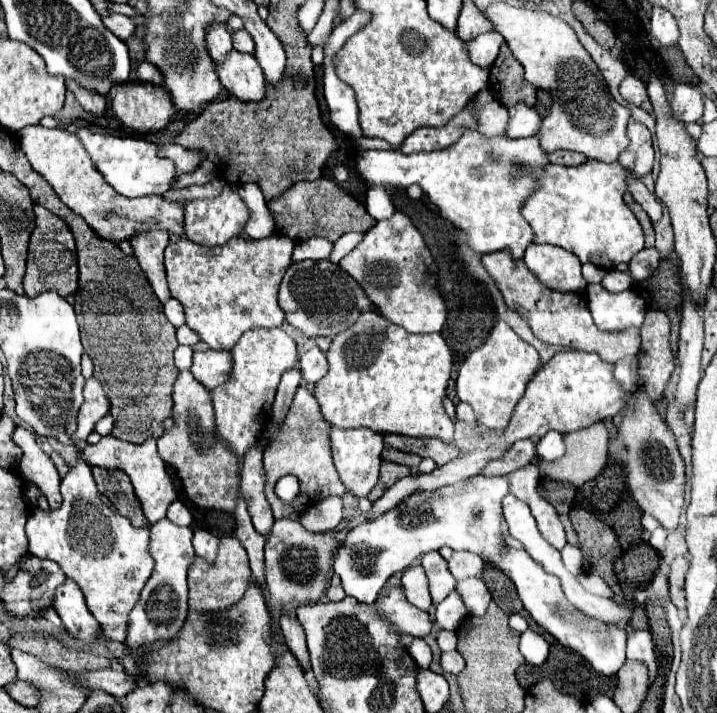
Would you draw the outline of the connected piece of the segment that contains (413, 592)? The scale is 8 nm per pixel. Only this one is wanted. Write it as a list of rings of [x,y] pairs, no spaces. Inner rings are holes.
[[[420,565],[408,567],[402,575],[402,589],[404,597],[418,609],[430,611],[432,609],[432,599],[428,593],[428,579],[424,575],[424,569]],[[430,607],[430,609],[428,609]]]

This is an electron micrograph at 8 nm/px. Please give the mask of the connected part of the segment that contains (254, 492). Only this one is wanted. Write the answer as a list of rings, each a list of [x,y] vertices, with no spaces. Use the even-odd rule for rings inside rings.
[[[254,443],[252,451],[244,455],[242,471],[240,471],[240,495],[248,505],[252,523],[260,535],[268,535],[268,529],[274,523],[272,507],[268,507],[268,499],[264,495],[264,465],[262,465],[262,443]]]

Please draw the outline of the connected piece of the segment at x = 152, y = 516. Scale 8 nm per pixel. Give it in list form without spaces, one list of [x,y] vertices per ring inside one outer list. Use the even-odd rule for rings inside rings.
[[[112,435],[102,437],[96,445],[86,445],[80,449],[80,457],[90,465],[90,467],[104,467],[104,469],[120,469],[124,471],[134,485],[134,491],[142,503],[144,515],[150,523],[156,523],[158,519],[166,517],[166,509],[172,501],[176,501],[176,491],[172,487],[170,475],[166,471],[166,463],[156,451],[156,439],[146,439],[142,445],[134,445],[128,441],[120,441]]]

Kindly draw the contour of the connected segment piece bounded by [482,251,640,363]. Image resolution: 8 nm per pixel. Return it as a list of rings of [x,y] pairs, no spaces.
[[[494,251],[492,255],[482,255],[482,263],[496,281],[498,289],[504,295],[504,301],[510,309],[514,309],[526,323],[530,325],[532,333],[550,345],[560,345],[566,349],[580,349],[580,351],[594,351],[600,359],[608,363],[616,363],[628,355],[636,355],[640,351],[640,333],[638,331],[620,331],[620,335],[612,335],[600,331],[590,315],[586,295],[582,293],[562,293],[544,287],[532,271],[528,271],[522,259],[512,259],[508,251]]]

